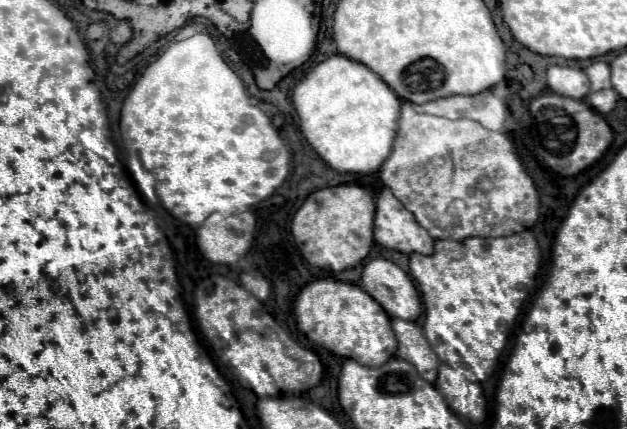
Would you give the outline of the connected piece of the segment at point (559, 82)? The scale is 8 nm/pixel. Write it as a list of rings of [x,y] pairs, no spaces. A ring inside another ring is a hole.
[[[550,66],[548,72],[546,72],[546,80],[548,80],[548,86],[556,94],[568,96],[568,98],[574,98],[574,100],[582,100],[590,92],[588,76],[580,68]]]

